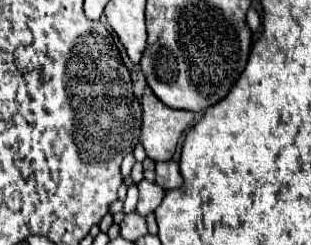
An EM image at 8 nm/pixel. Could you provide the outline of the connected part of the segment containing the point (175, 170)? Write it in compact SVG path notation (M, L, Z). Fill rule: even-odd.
M175 161L157 163L157 167L155 167L155 183L157 183L159 187L163 187L165 191L181 187L183 177L181 177L181 173L179 173L179 165L177 165Z

